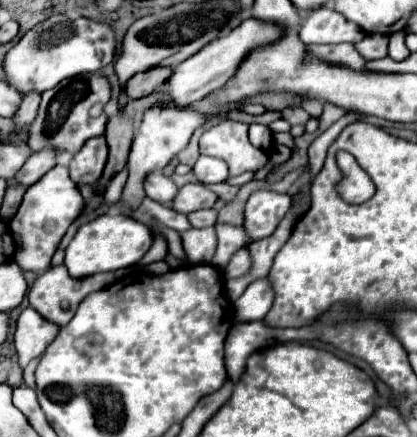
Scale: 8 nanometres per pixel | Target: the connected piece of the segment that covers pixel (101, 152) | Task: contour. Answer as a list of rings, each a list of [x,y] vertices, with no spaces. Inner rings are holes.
[[[97,136],[97,138],[89,138],[83,148],[79,150],[79,154],[75,154],[69,162],[69,172],[71,172],[71,180],[77,186],[85,186],[85,184],[95,184],[105,168],[107,162],[107,144],[105,144],[105,136]]]

